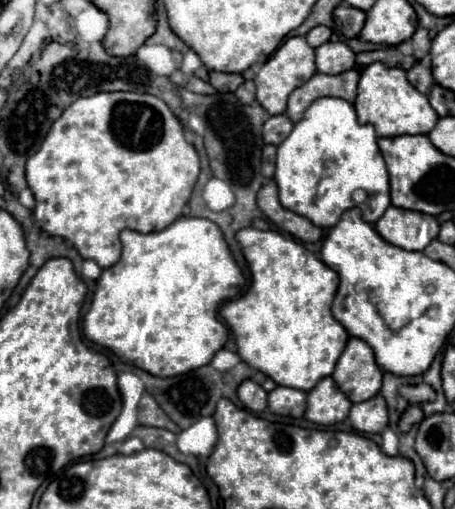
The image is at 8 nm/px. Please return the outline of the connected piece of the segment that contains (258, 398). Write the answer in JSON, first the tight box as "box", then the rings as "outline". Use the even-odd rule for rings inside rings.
{"box":[237,380,267,412],"outline":[[[253,380],[241,382],[237,394],[239,400],[245,404],[245,408],[249,408],[251,412],[263,412],[267,408],[267,392]]]}

